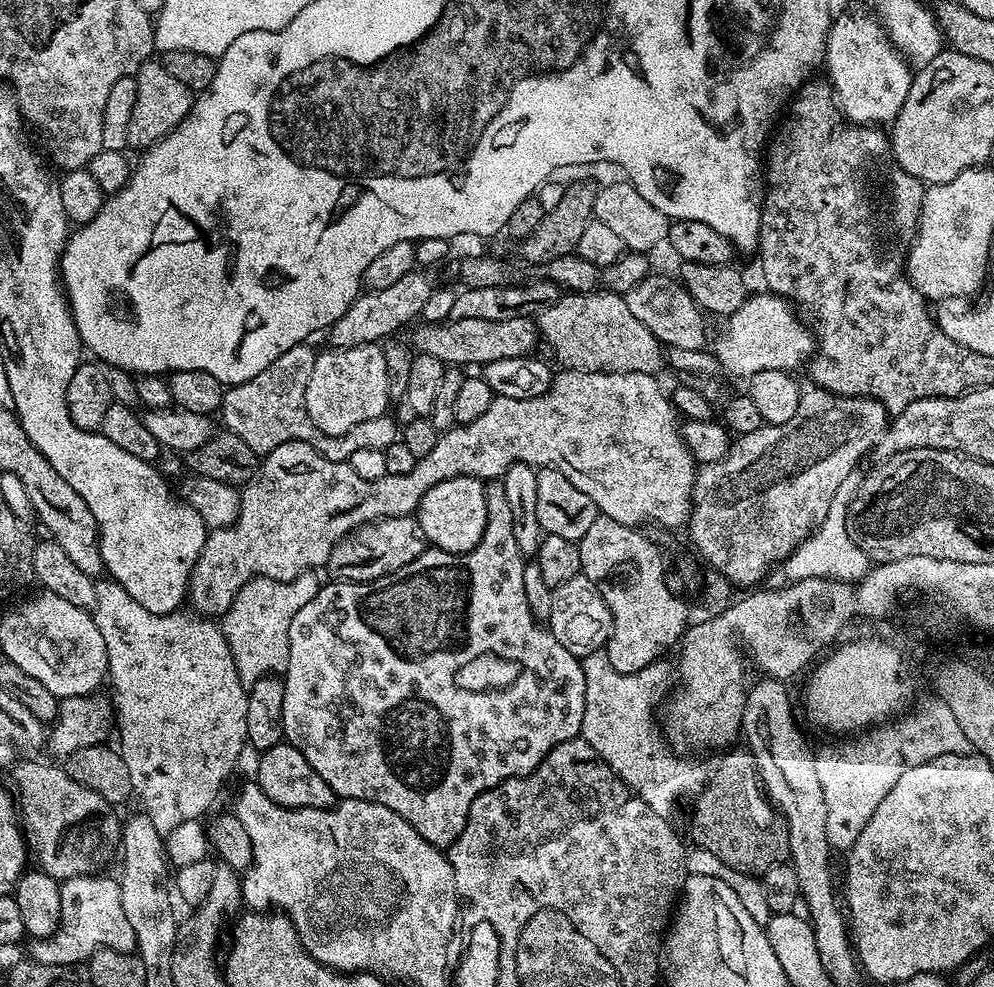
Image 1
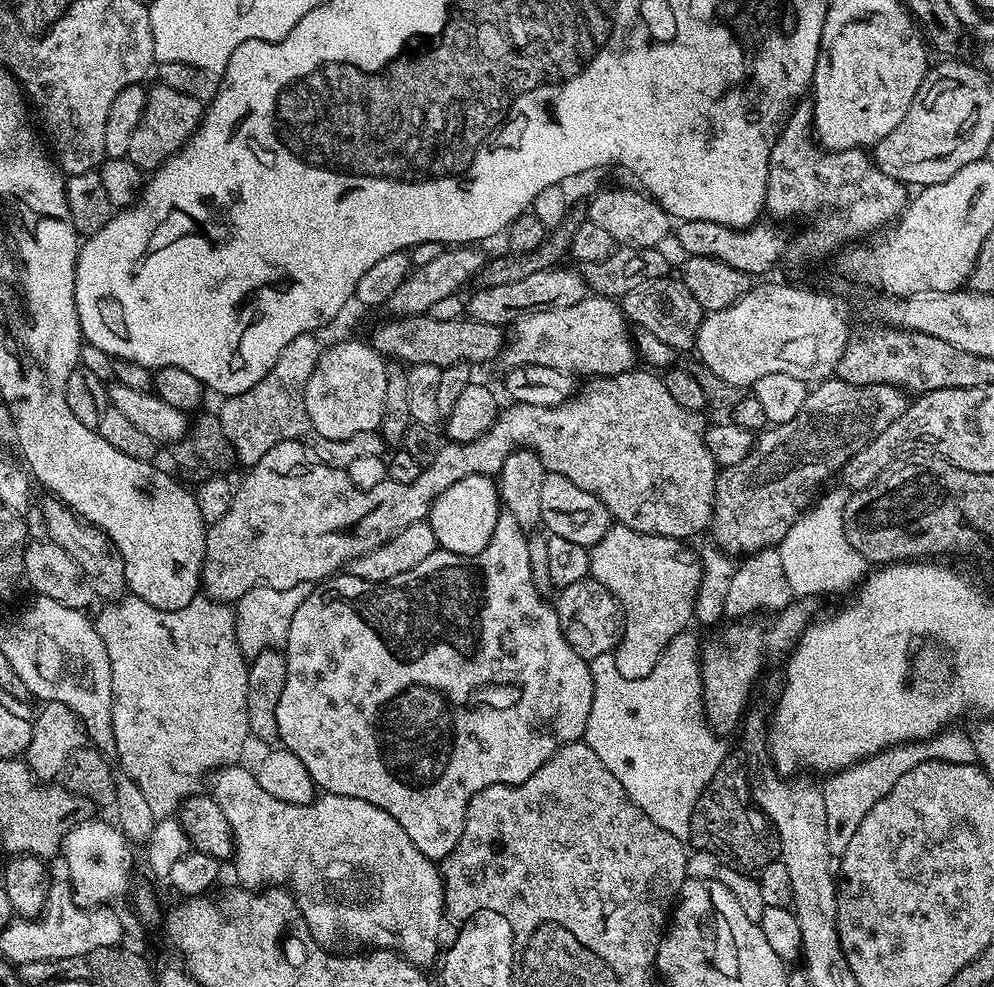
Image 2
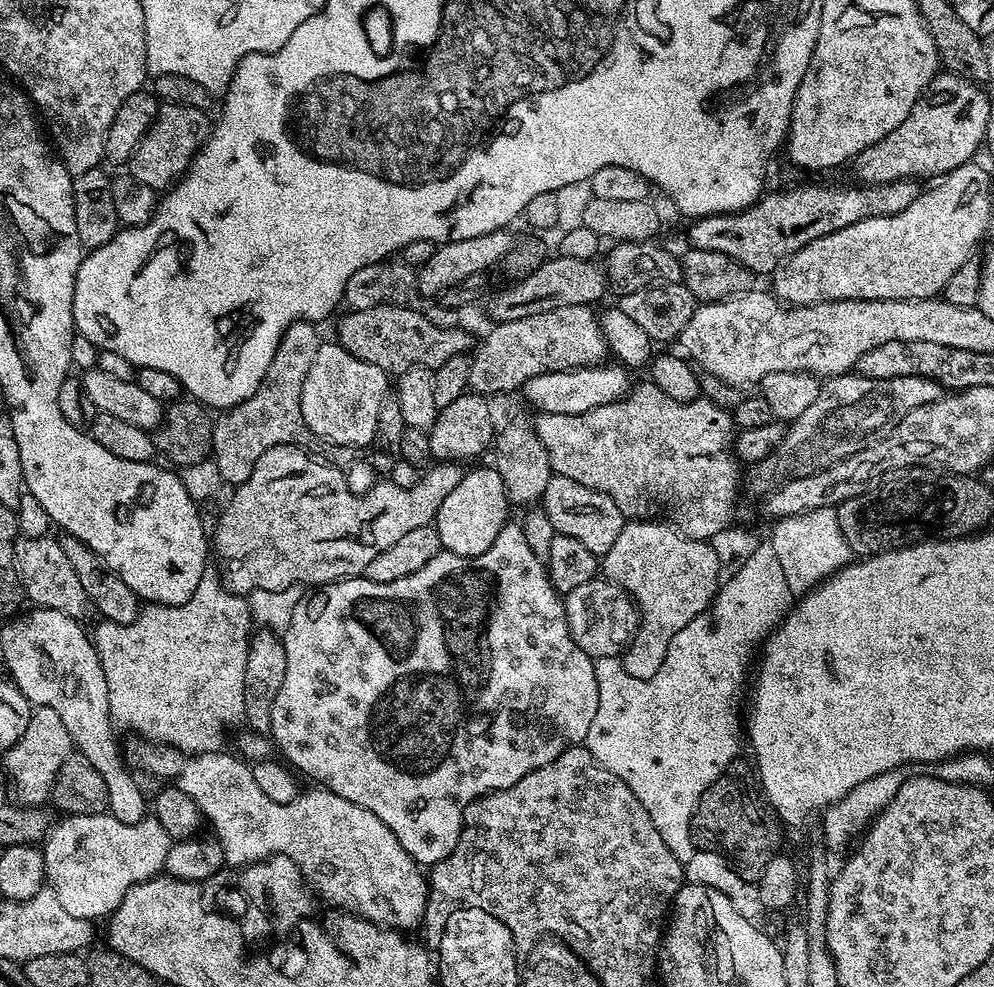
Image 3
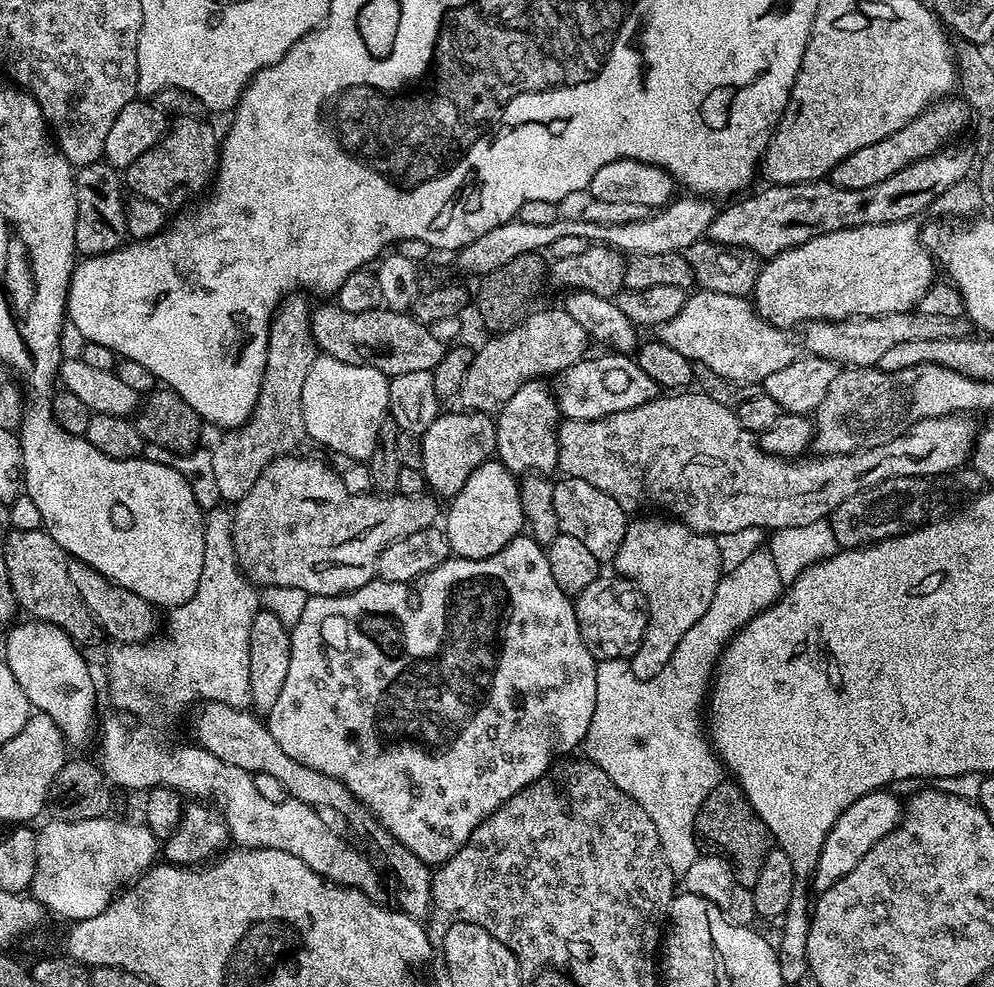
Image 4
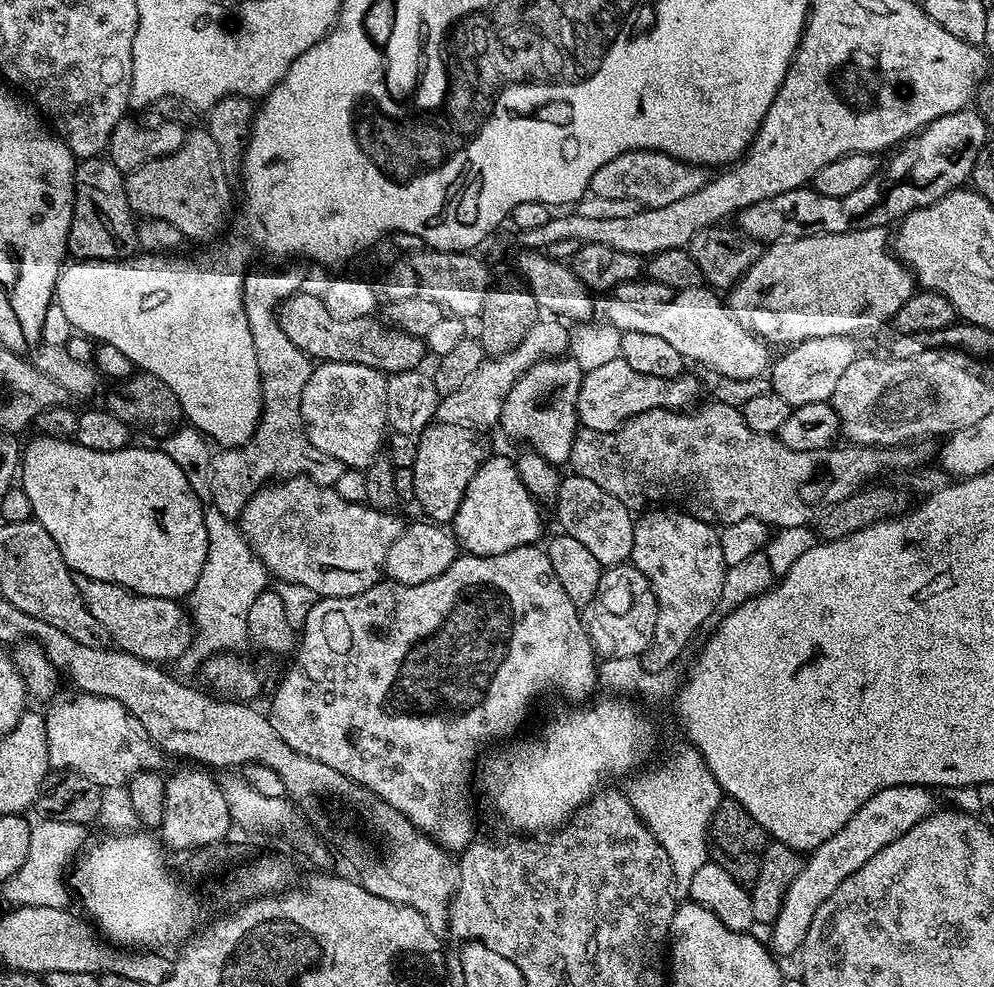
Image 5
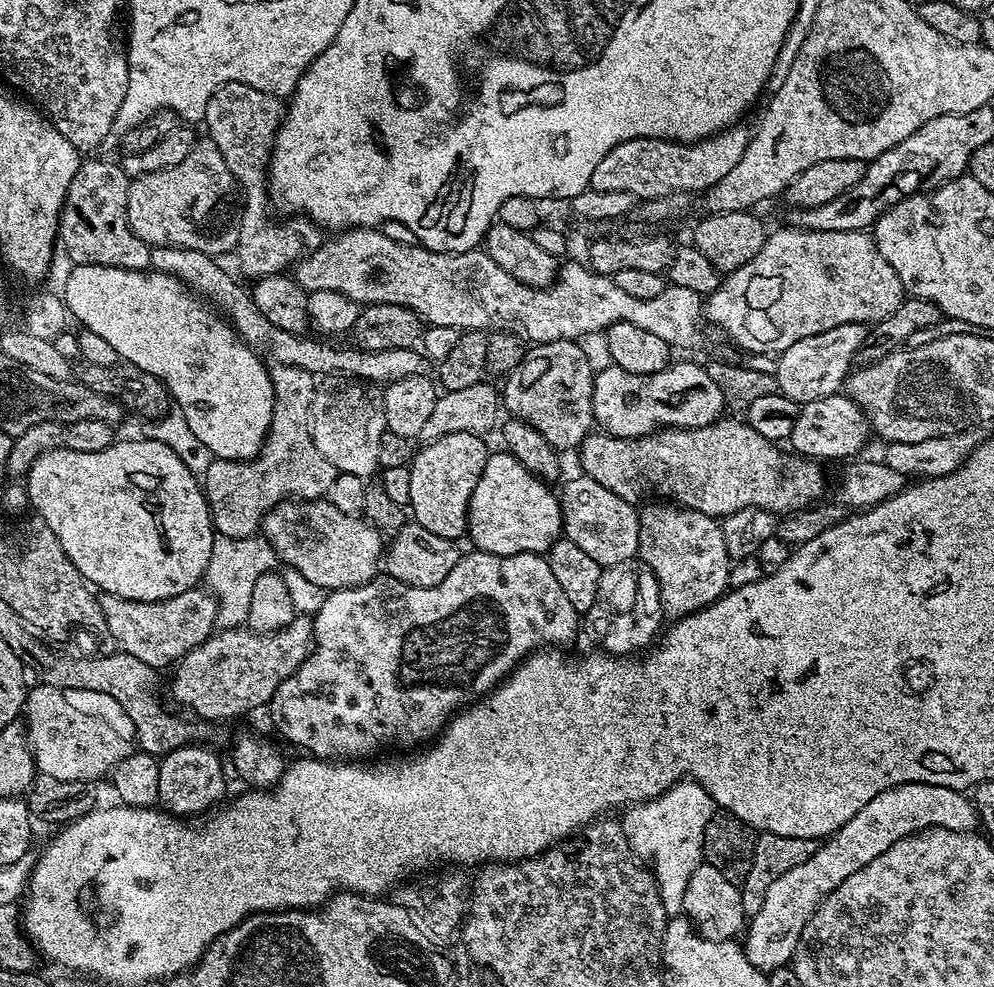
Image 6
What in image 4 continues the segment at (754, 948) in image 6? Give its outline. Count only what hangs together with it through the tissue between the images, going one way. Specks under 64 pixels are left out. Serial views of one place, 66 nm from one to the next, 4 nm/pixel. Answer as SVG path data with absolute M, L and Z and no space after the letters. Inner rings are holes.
M881 790L871 792L858 802L854 802L834 822L834 826L828 831L826 842L822 846L822 854L818 858L816 875L812 877L810 884L813 889L823 890L834 886L838 878L850 874L858 862L862 862L862 854L874 847L886 834L890 834L900 824L902 819L902 800L895 796L895 791Z

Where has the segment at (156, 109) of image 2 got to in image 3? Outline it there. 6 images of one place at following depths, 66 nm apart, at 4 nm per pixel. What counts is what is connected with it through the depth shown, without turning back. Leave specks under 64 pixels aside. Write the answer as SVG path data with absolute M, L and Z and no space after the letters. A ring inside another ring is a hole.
M161 103L156 113L156 121L150 130L138 142L134 154L126 165L127 175L146 182L146 186L157 190L167 190L183 177L192 159L200 153L200 148L208 141L212 132L213 121L208 120L209 113L194 106Z

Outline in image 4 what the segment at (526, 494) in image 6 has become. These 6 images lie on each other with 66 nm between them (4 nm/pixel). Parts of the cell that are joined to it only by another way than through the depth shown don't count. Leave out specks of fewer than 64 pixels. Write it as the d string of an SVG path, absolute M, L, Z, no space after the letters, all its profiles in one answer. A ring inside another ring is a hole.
M491 458L482 462L480 466L465 480L465 484L451 497L449 508L442 520L442 531L448 538L448 546L453 557L461 556L467 560L478 558L490 558L498 554L515 538L525 531L526 525L522 514L522 502L520 501L520 486L517 477L506 470L499 459Z

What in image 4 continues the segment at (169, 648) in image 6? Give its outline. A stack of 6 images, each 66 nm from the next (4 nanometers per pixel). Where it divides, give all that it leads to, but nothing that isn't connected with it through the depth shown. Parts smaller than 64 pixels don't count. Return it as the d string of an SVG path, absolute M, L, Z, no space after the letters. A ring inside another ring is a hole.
M72 562L69 563L68 569L70 570L70 582L74 582L74 590L82 594L82 602L86 602L86 610L90 610L90 614L96 619L99 631L103 635L105 632L106 635L113 636L113 641L122 644L143 644L144 641L151 640L157 635L156 615L158 612L153 604L146 602L146 598L138 598L138 594L118 586L113 580L108 580L102 574L98 574L98 570L94 570L88 564Z

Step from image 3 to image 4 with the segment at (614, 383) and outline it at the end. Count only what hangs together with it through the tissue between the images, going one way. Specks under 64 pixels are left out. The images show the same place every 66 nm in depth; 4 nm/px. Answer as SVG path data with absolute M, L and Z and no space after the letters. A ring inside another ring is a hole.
M589 355L559 373L555 381L557 384L554 384L554 395L564 420L606 418L610 414L618 414L622 410L630 410L656 399L658 389L654 378L649 378L631 355L606 355L608 356Z

